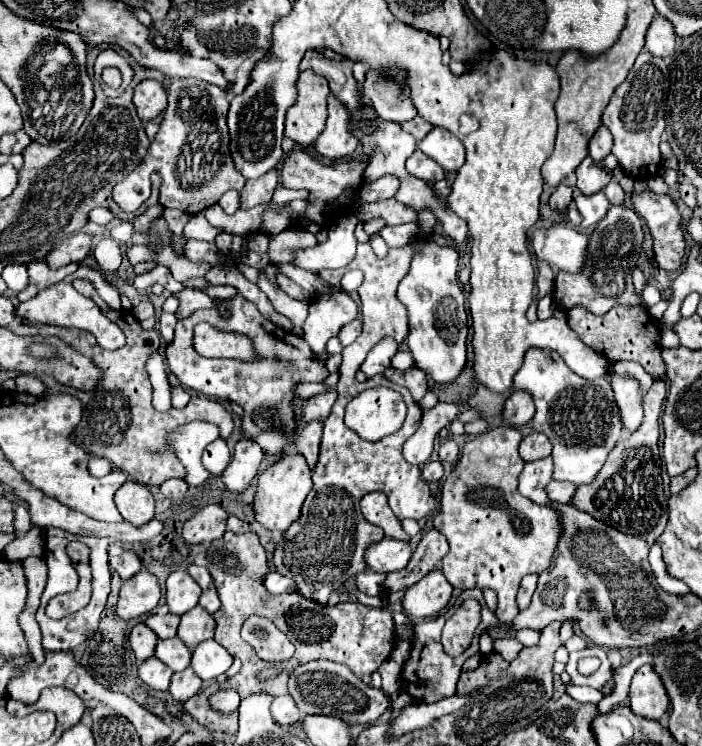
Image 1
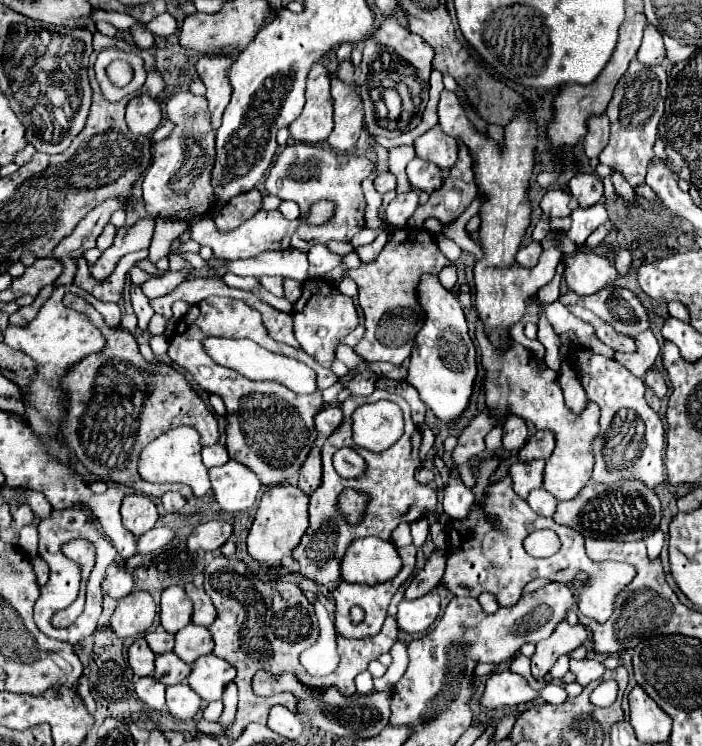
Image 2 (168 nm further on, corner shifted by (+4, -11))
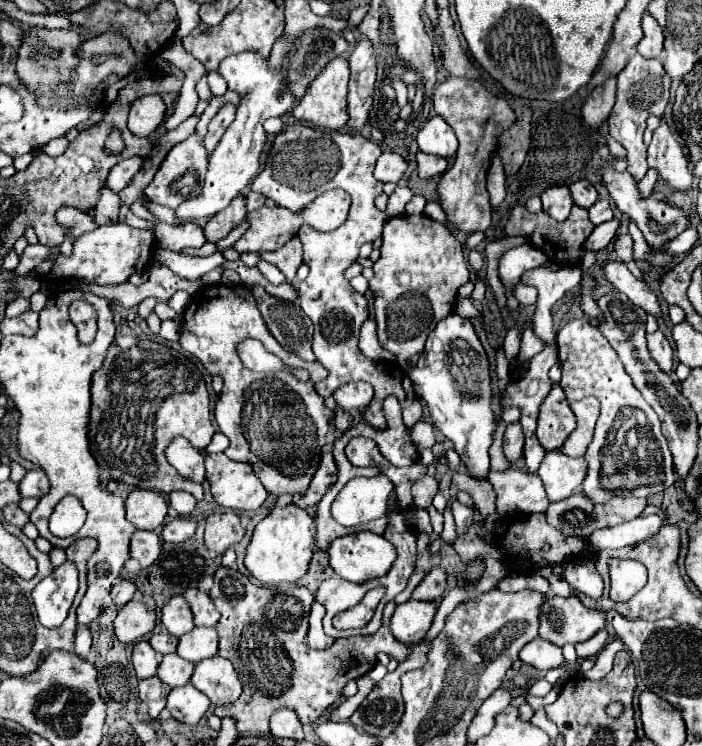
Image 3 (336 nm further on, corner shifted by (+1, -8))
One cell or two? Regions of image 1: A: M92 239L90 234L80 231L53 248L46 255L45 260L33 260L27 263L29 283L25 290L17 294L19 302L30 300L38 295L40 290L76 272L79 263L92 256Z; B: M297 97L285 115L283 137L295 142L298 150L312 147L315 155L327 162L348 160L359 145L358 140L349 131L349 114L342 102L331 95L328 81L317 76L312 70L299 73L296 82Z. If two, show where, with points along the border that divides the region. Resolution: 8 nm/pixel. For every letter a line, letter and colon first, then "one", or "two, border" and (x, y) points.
A: two, border (45, 260), (53, 268), (70, 261), (78, 263)
B: two, border (330, 95), (326, 101), (326, 119), (323, 129), (311, 146)

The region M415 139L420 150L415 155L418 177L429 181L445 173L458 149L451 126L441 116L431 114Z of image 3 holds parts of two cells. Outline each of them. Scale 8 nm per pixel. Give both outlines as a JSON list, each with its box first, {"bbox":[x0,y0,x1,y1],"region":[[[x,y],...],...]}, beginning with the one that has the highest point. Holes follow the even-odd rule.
[{"bbox":[415,114,458,159],"region":[[[431,114],[415,137],[419,150],[423,153],[454,159],[458,149],[458,140],[451,126],[439,115]]]},{"bbox":[415,151,450,181],"region":[[[421,151],[417,152],[415,159],[418,177],[421,178],[421,180],[427,181],[445,173],[450,164],[448,159]]]}]

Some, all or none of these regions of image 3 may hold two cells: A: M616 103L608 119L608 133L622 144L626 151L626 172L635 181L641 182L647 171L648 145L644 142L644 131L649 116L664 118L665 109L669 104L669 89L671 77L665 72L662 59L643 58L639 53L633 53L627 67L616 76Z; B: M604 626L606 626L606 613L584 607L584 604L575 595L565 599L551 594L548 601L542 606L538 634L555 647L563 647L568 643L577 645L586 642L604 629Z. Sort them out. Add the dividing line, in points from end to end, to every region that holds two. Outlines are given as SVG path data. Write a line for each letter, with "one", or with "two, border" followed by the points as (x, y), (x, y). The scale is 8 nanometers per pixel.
A: one
B: one

